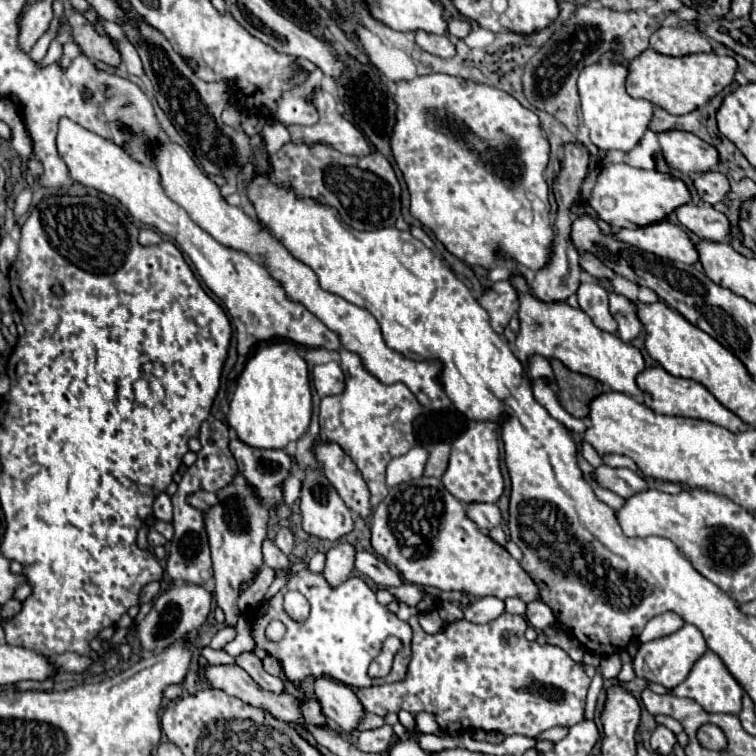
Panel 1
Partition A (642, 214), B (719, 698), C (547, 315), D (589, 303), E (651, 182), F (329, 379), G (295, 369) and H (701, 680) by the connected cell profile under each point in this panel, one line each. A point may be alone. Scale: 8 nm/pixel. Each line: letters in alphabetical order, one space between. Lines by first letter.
A E
B H
C
D
F
G

